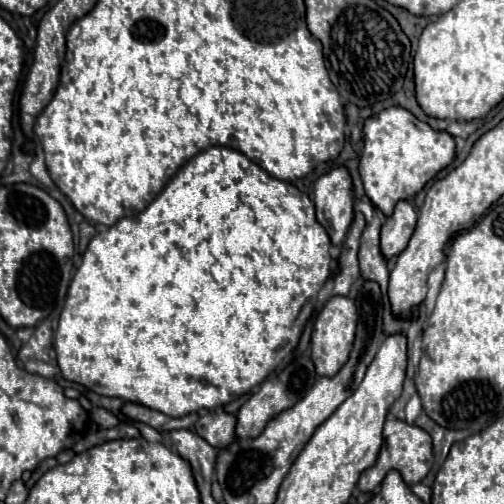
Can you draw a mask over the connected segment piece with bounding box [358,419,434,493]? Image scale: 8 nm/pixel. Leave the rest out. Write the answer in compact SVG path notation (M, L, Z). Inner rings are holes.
M388 419L386 425L384 425L384 449L380 451L376 465L370 467L370 469L366 469L360 475L358 487L364 493L370 493L370 491L378 489L380 483L382 483L382 479L386 477L386 473L390 469L396 469L402 475L404 483L408 487L412 487L412 485L420 483L428 475L428 471L432 467L432 461L434 461L432 459L432 439L430 439L430 435L424 429L414 427L414 425L408 425L408 423L398 421L398 419Z

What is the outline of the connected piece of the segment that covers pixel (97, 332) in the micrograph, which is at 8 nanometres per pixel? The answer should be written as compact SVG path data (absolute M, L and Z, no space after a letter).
M210 147L186 161L186 165L170 179L164 191L148 205L146 211L136 217L124 217L104 233L98 233L78 267L70 289L68 303L60 313L60 325L54 335L54 349L58 355L58 367L68 381L80 383L98 395L120 397L124 401L146 405L168 417L184 417L200 409L222 407L240 395L258 387L282 361L284 351L292 351L298 345L300 333L306 321L314 313L314 301L318 289L330 275L330 237L318 225L314 215L314 203L306 193L300 193L292 183L270 177L262 167L252 163L246 155L228 147Z

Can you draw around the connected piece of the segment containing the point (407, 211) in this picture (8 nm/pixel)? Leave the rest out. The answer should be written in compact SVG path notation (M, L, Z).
M400 201L380 233L380 251L390 261L406 249L416 227L416 211L410 201Z

